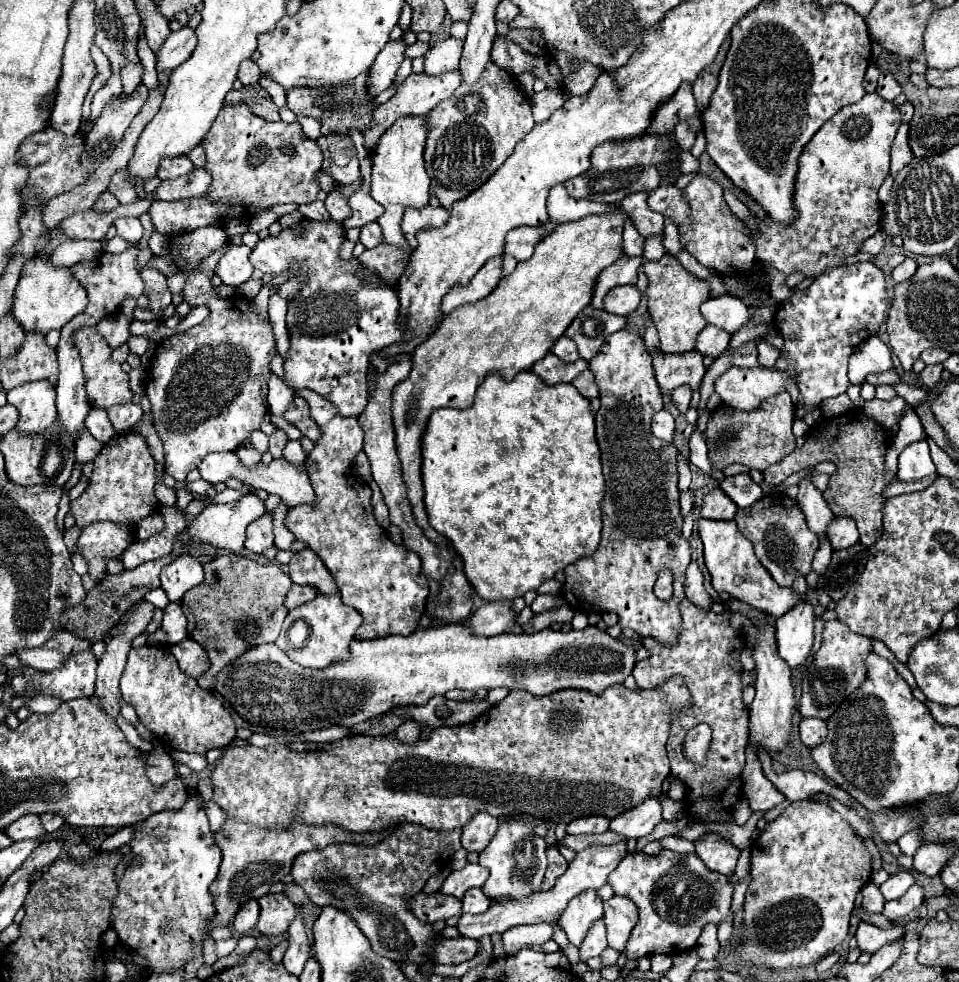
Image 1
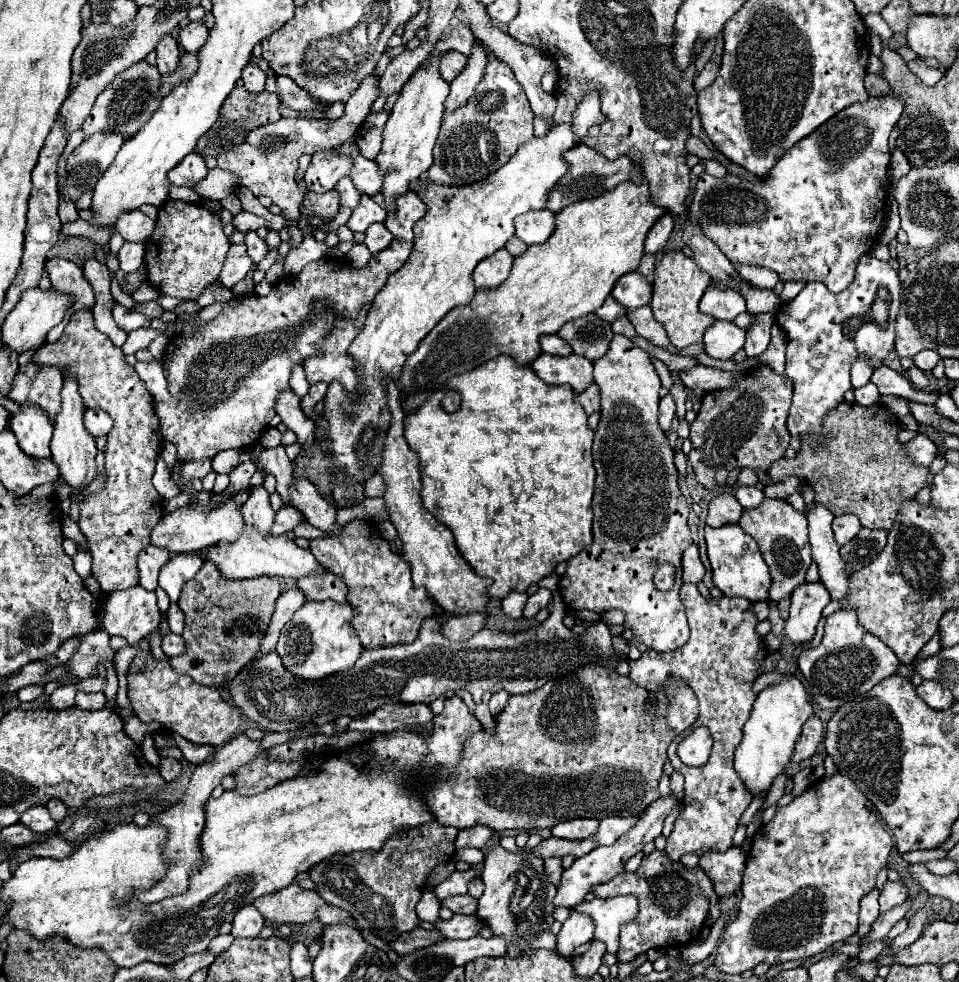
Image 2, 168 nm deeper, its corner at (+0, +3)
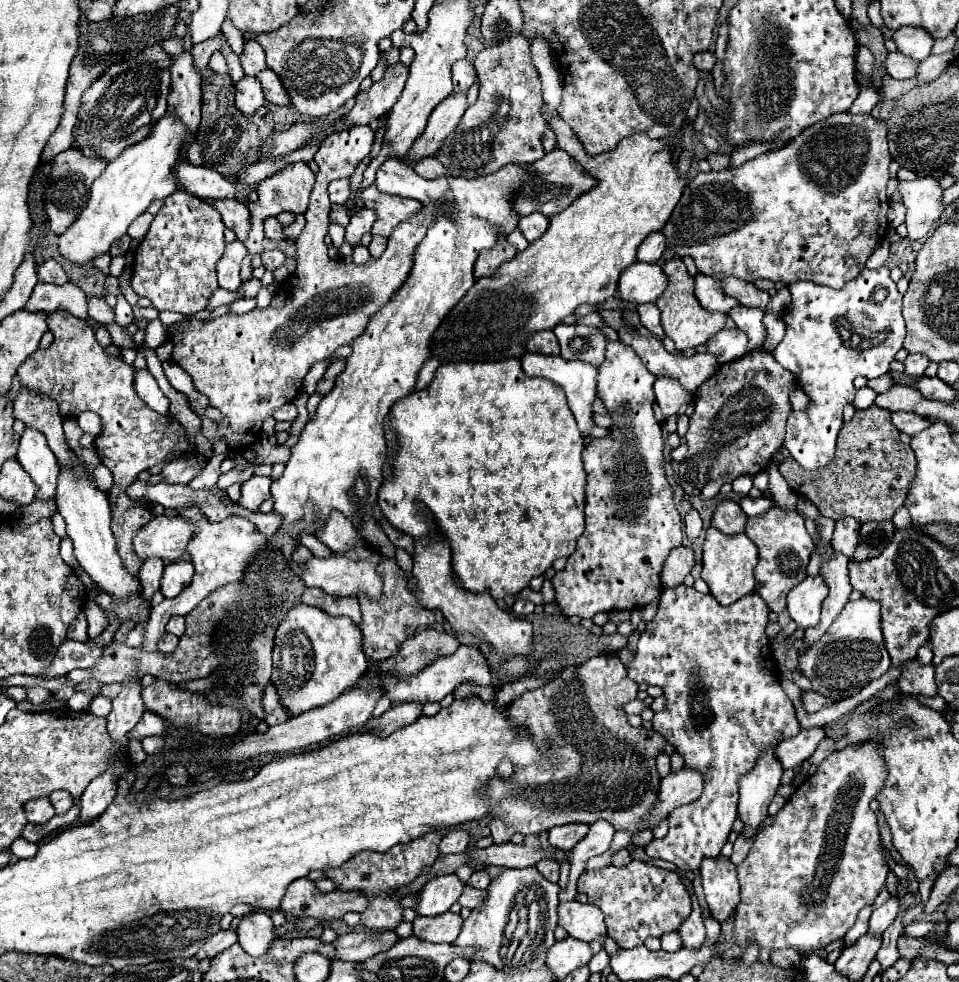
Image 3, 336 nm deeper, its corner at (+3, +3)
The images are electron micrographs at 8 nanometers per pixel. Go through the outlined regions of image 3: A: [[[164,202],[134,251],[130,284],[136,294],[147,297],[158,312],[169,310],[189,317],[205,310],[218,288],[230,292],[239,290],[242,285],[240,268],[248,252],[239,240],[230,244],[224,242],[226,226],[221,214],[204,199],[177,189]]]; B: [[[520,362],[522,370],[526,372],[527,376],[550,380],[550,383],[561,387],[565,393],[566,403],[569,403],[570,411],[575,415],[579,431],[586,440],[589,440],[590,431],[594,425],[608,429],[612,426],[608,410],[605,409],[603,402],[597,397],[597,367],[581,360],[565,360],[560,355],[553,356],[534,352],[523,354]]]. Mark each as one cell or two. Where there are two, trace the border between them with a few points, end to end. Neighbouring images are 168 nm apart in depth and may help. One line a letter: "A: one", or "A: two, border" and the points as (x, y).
A: two, border (226, 244), (215, 268), (217, 285), (219, 287)
B: two, border (596, 396), (591, 404), (591, 418), (594, 424)

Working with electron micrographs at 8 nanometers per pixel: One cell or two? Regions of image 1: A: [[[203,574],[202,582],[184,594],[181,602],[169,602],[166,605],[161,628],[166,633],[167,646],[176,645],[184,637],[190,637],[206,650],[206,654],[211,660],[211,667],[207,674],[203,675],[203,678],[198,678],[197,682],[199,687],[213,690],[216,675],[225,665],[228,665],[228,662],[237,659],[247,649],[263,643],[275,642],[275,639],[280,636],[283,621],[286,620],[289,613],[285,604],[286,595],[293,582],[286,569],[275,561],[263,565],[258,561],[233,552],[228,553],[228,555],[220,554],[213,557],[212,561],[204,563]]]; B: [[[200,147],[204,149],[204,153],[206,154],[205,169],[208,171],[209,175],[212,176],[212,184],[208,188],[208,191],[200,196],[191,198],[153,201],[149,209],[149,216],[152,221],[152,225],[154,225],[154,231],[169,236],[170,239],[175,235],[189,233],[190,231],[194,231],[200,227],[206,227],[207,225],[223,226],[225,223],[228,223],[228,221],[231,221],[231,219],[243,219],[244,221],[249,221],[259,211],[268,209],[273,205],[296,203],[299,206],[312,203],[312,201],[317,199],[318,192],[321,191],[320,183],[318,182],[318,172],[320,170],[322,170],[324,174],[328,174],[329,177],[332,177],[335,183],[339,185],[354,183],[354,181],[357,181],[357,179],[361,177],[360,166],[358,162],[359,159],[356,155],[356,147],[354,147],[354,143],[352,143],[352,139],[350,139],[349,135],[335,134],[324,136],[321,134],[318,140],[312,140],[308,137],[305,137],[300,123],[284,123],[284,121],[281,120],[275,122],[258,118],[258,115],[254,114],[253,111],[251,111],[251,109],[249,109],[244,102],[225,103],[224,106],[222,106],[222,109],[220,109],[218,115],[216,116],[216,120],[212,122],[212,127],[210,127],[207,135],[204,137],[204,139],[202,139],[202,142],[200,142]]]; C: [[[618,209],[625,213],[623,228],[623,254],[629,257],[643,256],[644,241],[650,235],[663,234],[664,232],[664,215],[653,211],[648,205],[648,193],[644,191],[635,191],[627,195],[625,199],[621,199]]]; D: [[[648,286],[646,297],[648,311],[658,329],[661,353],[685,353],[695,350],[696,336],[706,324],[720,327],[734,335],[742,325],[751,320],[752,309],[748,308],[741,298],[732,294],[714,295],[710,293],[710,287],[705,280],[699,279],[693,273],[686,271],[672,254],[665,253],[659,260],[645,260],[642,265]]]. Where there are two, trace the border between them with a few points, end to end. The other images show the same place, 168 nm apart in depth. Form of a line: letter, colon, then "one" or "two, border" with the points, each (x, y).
A: two, border (181, 602), (181, 610), (186, 618), (187, 636)
B: two, border (317, 140), (322, 156), (320, 162), (321, 169)
C: two, border (626, 217), (635, 229), (645, 237)
D: two, border (712, 294), (699, 307), (699, 311), (707, 323)

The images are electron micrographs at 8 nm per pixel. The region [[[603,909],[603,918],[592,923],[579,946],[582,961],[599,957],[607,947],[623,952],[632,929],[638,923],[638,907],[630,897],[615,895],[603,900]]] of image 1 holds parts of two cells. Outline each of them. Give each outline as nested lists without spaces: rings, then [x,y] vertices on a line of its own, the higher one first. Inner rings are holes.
[[[615,895],[603,900],[603,918],[609,947],[623,952],[632,929],[638,923],[638,907],[630,897]]]
[[[604,918],[594,921],[590,926],[590,930],[586,934],[586,938],[579,946],[580,957],[582,961],[587,961],[591,957],[599,957],[604,949],[609,947],[607,942],[607,930]]]

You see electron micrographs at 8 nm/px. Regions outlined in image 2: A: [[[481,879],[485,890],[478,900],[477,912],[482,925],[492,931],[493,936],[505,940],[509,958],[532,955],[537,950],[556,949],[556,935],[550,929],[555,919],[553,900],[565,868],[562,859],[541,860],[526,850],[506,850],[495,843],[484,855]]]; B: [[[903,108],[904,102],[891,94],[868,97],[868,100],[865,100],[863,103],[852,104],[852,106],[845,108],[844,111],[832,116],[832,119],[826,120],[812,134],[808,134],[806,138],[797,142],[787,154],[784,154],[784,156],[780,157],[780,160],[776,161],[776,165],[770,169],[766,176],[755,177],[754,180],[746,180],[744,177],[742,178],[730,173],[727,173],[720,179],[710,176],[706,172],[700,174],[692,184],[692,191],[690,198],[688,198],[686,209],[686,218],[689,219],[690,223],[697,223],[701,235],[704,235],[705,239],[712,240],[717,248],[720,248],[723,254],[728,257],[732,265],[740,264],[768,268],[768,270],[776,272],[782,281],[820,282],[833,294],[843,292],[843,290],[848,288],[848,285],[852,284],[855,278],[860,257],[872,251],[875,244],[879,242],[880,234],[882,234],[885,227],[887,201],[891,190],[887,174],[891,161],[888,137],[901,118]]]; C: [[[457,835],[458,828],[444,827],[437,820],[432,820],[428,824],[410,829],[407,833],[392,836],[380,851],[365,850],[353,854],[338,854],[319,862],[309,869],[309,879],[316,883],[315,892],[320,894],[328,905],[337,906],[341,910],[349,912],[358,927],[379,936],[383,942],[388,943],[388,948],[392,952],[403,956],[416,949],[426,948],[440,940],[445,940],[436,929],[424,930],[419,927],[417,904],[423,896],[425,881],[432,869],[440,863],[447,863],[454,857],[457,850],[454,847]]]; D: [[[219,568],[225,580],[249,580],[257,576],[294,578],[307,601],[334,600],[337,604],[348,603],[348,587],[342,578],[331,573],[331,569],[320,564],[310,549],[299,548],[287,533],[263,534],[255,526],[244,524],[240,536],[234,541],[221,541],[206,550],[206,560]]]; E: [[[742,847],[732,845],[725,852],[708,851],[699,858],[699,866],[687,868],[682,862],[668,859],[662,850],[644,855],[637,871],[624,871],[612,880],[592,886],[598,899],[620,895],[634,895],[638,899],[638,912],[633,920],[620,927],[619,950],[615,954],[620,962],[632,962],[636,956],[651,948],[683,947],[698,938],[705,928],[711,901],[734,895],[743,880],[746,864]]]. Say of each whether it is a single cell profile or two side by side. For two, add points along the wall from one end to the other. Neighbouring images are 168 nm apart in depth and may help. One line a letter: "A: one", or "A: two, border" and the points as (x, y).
A: two, border (544, 860), (543, 871), (545, 876), (557, 886)
B: one
C: two, border (418, 927), (407, 930), (388, 943)
D: two, border (330, 573), (310, 574), (297, 580)
E: two, border (698, 866), (711, 882), (712, 890), (719, 898)

